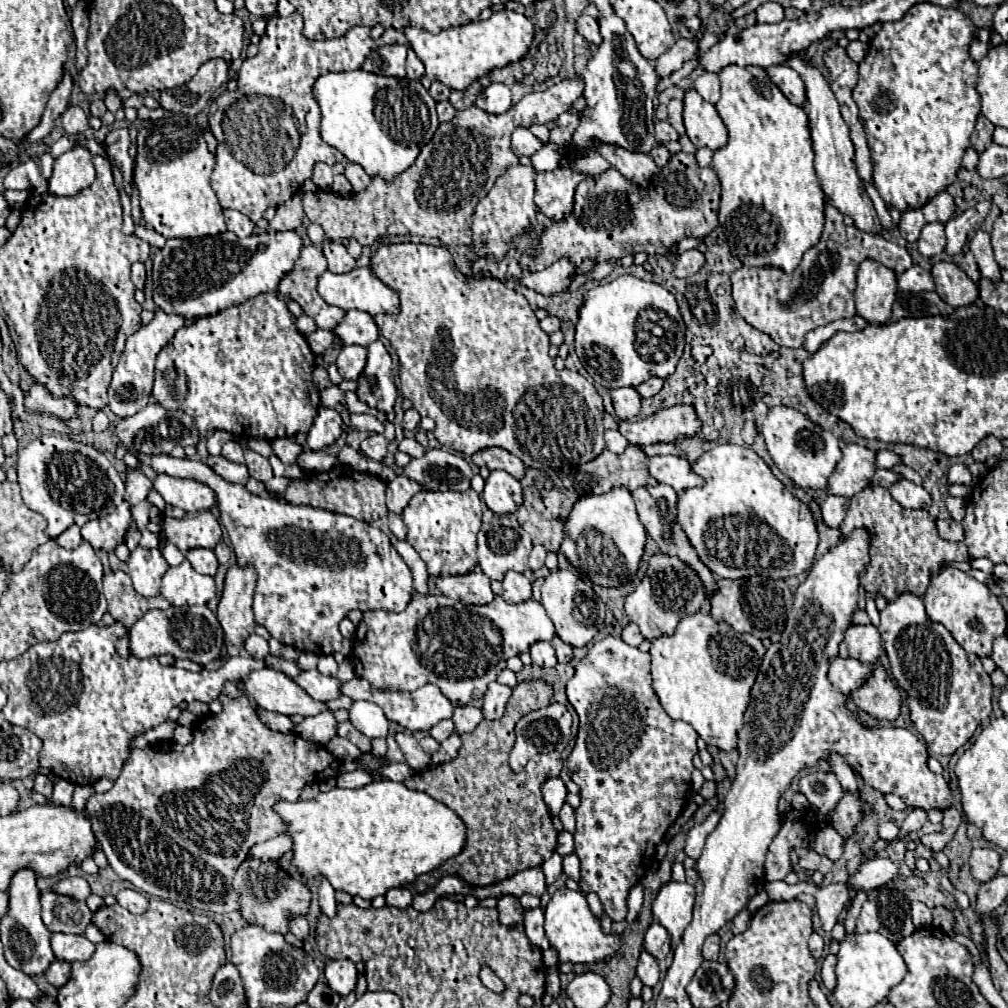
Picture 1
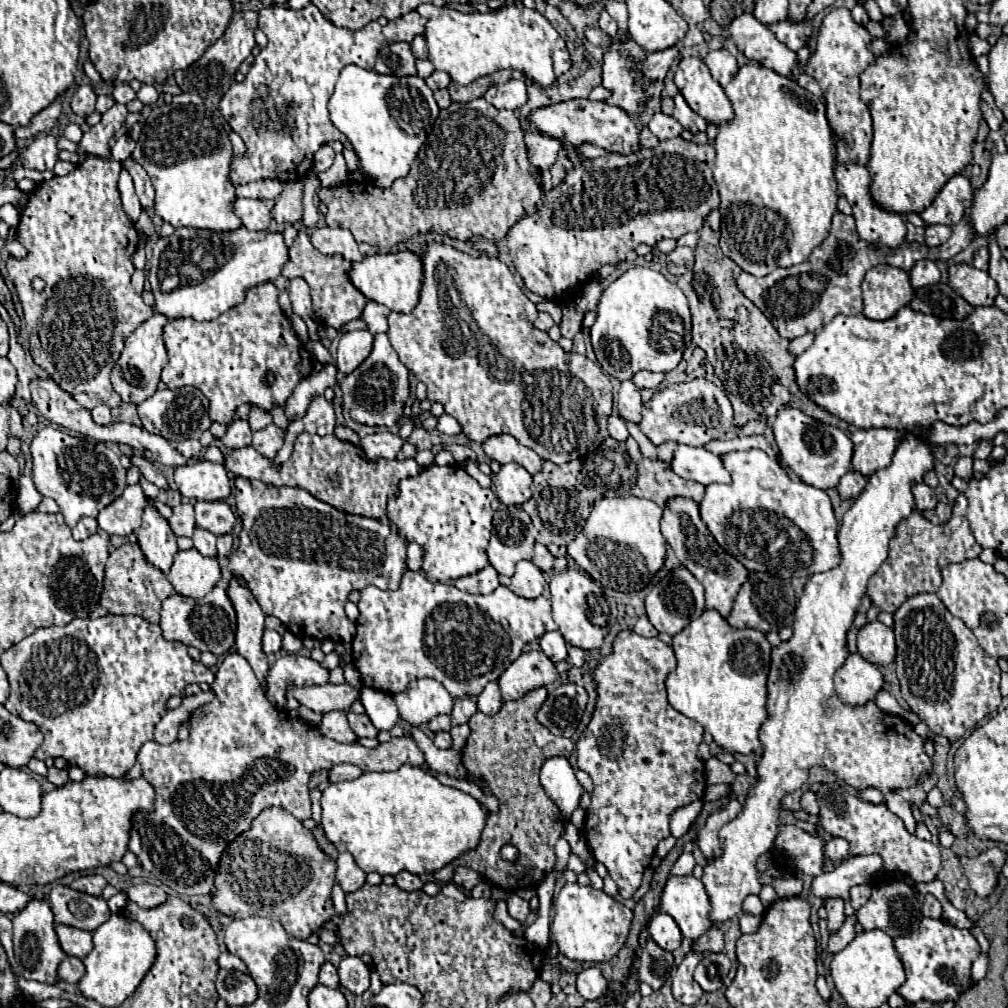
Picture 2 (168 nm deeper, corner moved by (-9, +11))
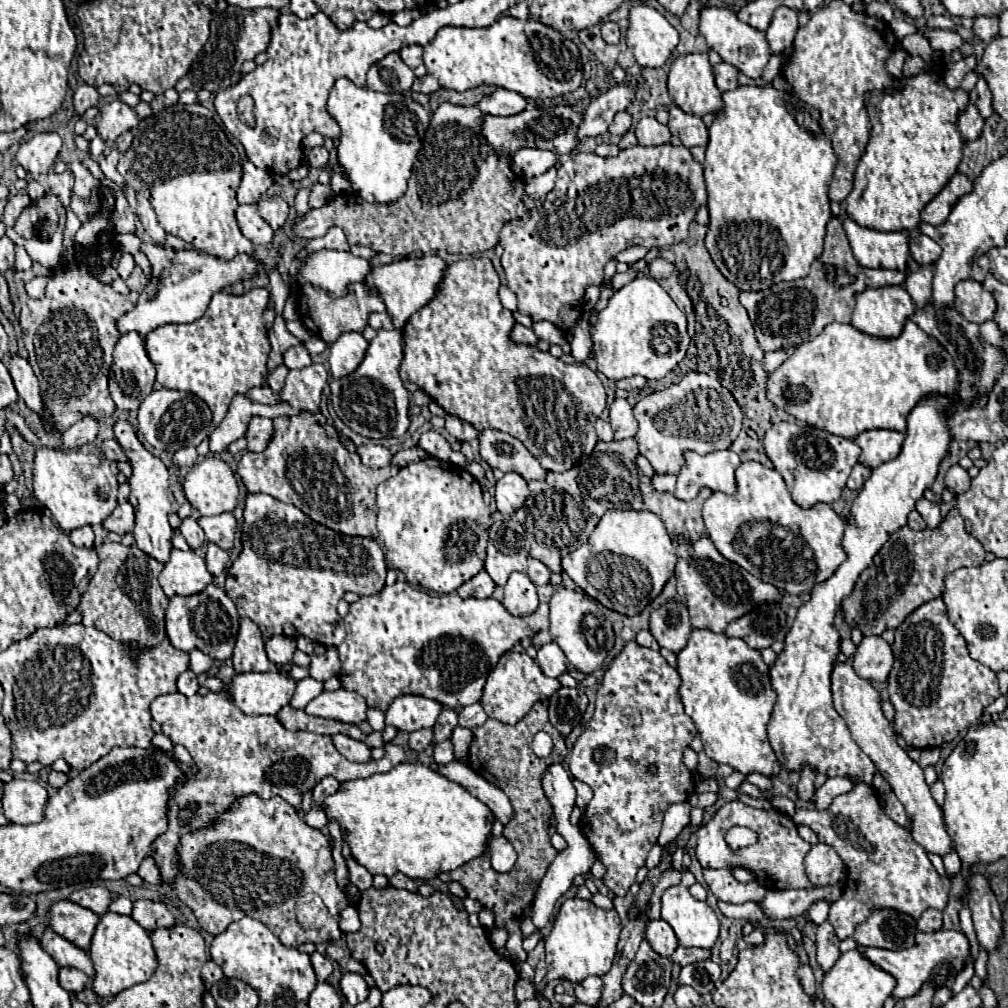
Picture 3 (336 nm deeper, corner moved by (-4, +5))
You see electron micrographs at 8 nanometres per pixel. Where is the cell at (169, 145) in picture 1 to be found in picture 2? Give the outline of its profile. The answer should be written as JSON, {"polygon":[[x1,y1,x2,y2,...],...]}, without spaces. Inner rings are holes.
{"polygon":[[152,104,144,106,144,128,132,152,144,166,154,188,156,214,174,228,188,226,200,230,236,230,240,218,234,214,234,186,228,180,232,144,224,130,224,118,204,104]]}

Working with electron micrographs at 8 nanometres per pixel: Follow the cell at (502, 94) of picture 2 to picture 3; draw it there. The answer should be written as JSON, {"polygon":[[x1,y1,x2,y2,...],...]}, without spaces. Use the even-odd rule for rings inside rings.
{"polygon":[[497,88,493,94,485,96,477,104,477,108,483,114,491,114,491,116,513,116,523,112,525,106,527,106,527,100,521,94,505,90,505,88]]}

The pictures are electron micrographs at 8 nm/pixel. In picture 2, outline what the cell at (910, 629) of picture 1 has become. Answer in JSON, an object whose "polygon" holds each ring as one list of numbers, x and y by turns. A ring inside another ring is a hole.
{"polygon":[[936,594,910,596,894,612,894,632,902,698,934,734,956,742,1000,706,998,662,982,652,974,634,946,610]]}

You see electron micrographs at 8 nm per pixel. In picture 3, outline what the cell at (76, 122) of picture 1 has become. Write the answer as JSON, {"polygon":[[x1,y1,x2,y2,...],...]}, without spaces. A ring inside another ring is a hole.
{"polygon":[[81,84,81,86,75,90,73,102,75,102,75,112,77,112,77,114,83,114,87,108,99,104,99,92,97,92,95,86]]}

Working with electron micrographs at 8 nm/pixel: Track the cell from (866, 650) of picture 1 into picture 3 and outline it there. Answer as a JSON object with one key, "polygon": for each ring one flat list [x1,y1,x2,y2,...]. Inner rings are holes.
{"polygon":[[881,636,863,638,853,656,853,668,865,680,887,682,887,676,893,668,891,646]]}

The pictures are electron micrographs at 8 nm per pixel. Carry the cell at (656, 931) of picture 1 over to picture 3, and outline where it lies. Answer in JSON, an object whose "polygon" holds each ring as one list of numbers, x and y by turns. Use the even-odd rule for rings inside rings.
{"polygon":[[651,920,645,938,651,944,651,948,661,956,671,956,679,946,673,928,665,920]]}

